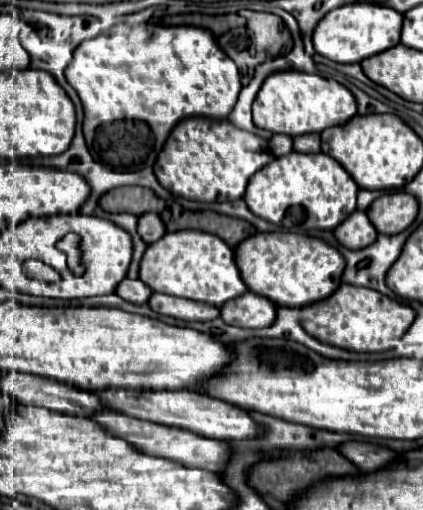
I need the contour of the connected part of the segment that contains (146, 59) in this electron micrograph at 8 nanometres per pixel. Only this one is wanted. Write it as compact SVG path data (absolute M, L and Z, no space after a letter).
M116 24L108 32L92 40L84 40L66 68L66 80L76 90L84 106L82 130L90 154L94 160L118 172L138 172L140 168L152 166L166 136L182 118L228 118L242 88L236 64L220 50L210 30L198 26L156 24Z

